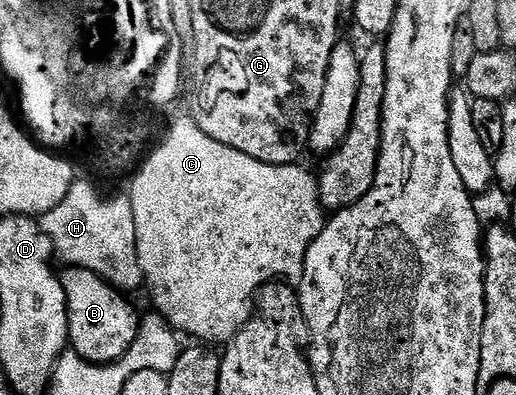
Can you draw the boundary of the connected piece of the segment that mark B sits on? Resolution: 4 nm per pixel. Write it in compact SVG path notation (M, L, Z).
M67 267L60 279L66 295L69 347L89 364L112 364L130 349L138 336L139 317L125 300L123 293L87 268Z

